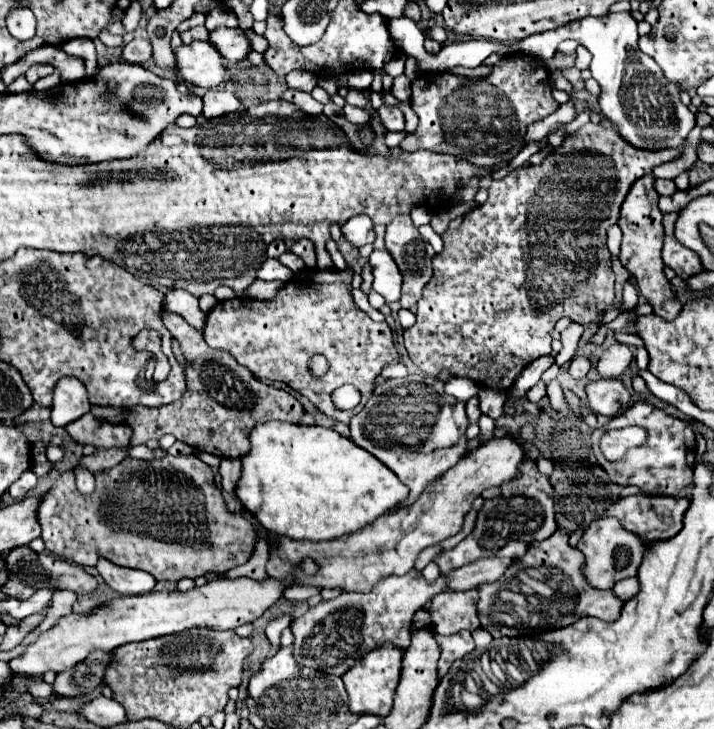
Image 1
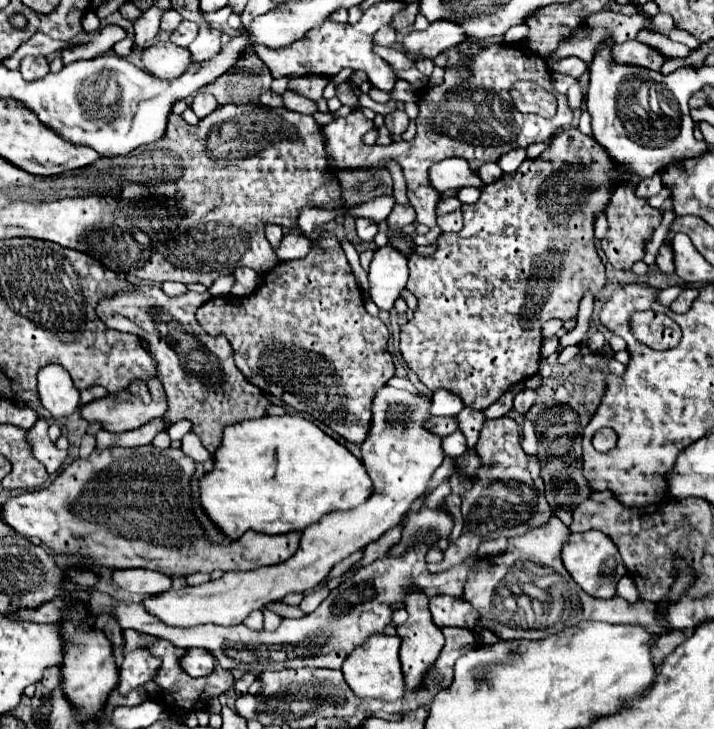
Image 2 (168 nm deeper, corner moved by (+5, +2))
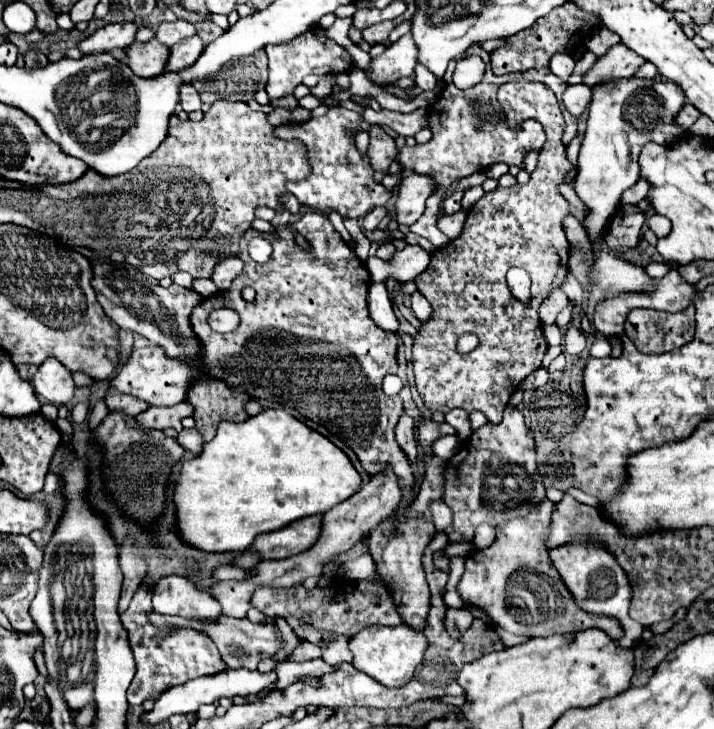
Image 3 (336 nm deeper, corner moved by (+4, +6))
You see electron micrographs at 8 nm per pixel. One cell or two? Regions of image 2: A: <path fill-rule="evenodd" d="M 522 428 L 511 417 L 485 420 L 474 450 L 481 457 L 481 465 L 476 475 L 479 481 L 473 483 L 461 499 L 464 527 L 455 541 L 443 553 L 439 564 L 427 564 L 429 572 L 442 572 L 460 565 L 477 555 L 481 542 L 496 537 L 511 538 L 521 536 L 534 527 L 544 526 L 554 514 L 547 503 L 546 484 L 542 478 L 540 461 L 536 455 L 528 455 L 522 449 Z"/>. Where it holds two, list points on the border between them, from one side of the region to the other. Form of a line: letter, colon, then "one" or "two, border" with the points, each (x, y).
A: one

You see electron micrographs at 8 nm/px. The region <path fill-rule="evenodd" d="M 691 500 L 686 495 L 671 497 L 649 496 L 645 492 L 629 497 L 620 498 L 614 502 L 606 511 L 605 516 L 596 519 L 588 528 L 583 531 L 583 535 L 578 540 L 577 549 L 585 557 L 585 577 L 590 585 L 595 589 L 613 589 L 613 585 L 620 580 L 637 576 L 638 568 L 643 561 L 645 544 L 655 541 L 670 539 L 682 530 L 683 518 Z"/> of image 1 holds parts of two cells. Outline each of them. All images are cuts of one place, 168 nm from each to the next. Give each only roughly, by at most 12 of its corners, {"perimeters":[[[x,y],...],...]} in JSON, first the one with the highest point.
{"perimeters":[[[686,495],[620,498],[605,516],[644,544],[682,530]],[[617,517],[583,531],[577,549],[595,589],[637,576],[645,544]]]}

